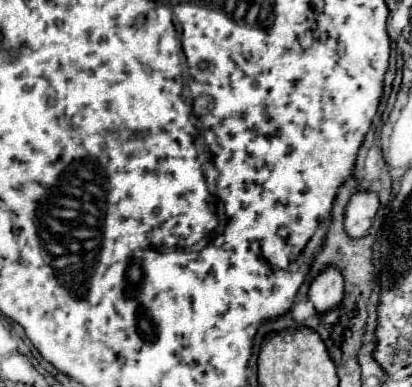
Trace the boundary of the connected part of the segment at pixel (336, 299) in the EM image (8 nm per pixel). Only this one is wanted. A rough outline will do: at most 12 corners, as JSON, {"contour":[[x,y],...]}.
{"contour":[[335,267],[323,271],[309,289],[319,315],[343,301],[343,277]]}

